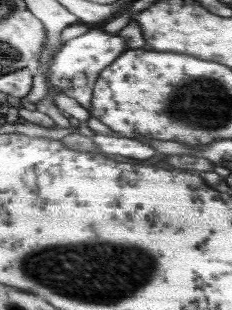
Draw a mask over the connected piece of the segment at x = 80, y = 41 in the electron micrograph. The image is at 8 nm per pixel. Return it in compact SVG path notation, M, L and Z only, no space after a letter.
M94 29L89 30L85 35L80 35L64 42L59 50L56 53L56 57L52 59L47 81L64 95L75 99L90 113L96 80L99 79L100 72L107 69L127 50L127 46L124 45L124 39L120 39L118 35L110 35L110 33L106 35L104 29Z

